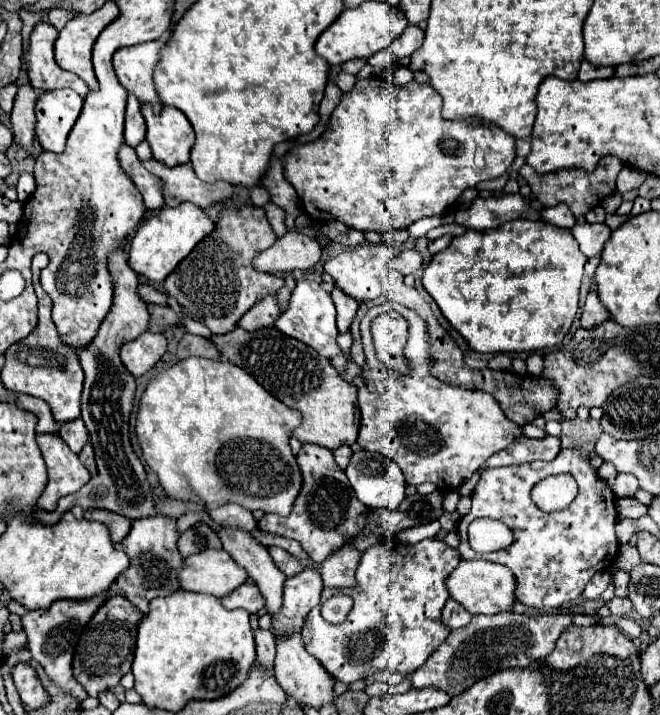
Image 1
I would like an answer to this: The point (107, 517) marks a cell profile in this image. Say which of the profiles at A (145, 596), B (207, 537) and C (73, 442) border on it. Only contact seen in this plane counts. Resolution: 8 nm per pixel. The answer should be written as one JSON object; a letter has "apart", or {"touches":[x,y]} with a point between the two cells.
{"A":{"touches":[125,535]},"B":"apart","C":"apart"}

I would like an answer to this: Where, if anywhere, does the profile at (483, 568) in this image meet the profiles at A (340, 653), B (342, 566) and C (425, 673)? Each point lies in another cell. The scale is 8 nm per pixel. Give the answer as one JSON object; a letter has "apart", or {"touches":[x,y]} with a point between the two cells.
{"A":{"touches":[448,576]},"B":"apart","C":{"touches":[492,614]}}

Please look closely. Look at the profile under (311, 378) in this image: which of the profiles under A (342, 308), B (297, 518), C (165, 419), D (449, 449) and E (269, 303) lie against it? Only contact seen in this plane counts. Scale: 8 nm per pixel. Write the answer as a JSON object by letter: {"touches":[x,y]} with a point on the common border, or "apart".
{"A":"apart","B":{"touches":[319,445]},"C":{"touches":[267,391]},"D":{"touches":[356,390]},"E":{"touches":[253,331]}}

